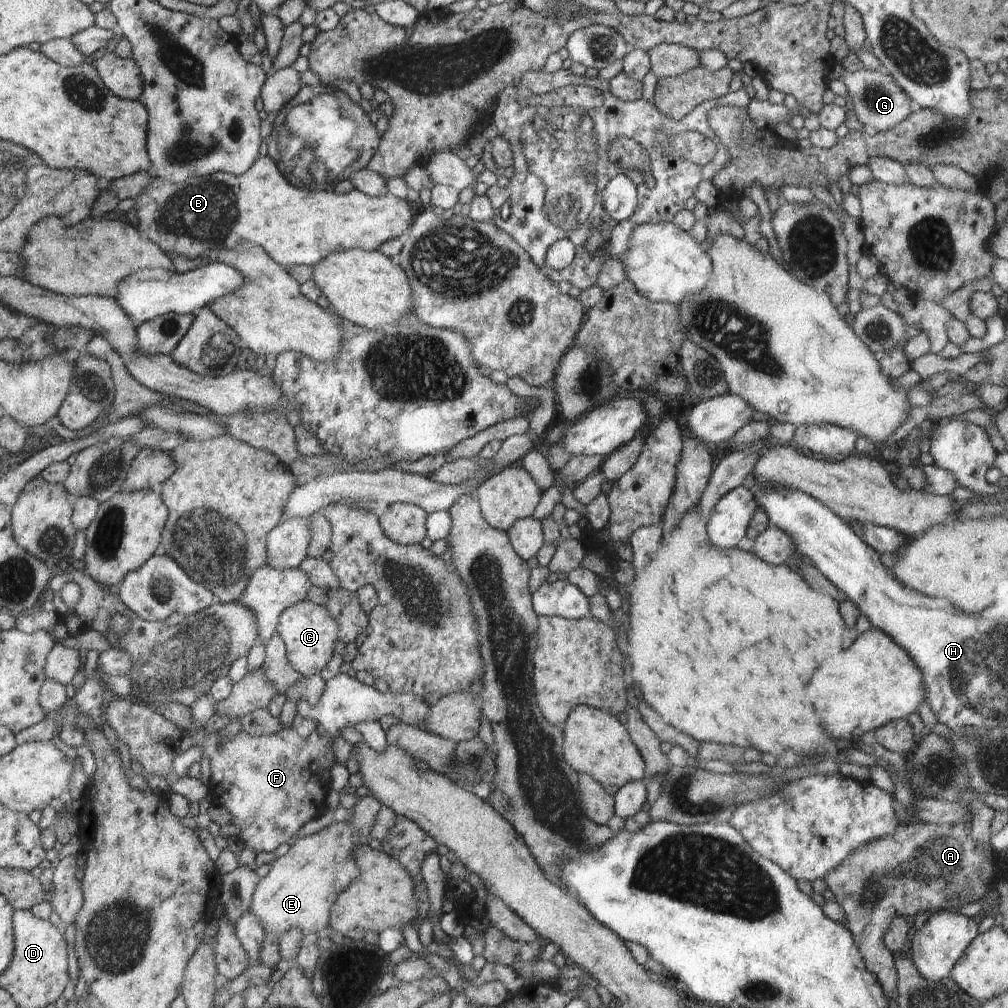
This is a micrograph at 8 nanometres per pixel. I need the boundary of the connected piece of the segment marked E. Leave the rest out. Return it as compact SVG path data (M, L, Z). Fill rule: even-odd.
M372 795L360 797L357 804L350 809L350 822L334 821L320 831L307 835L290 847L288 852L277 858L271 865L271 870L265 877L261 877L253 894L250 910L262 923L266 933L272 933L278 938L289 928L296 927L305 934L316 933L323 936L324 928L329 924L330 911L339 894L346 890L360 876L355 863L355 849L359 845L368 845L373 838L371 830L380 812L381 802Z

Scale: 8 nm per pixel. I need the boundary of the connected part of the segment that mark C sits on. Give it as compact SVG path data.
M308 600L284 610L279 616L275 632L282 637L288 660L292 663L294 670L304 677L320 675L334 656L334 644L339 640L339 626L328 609Z

